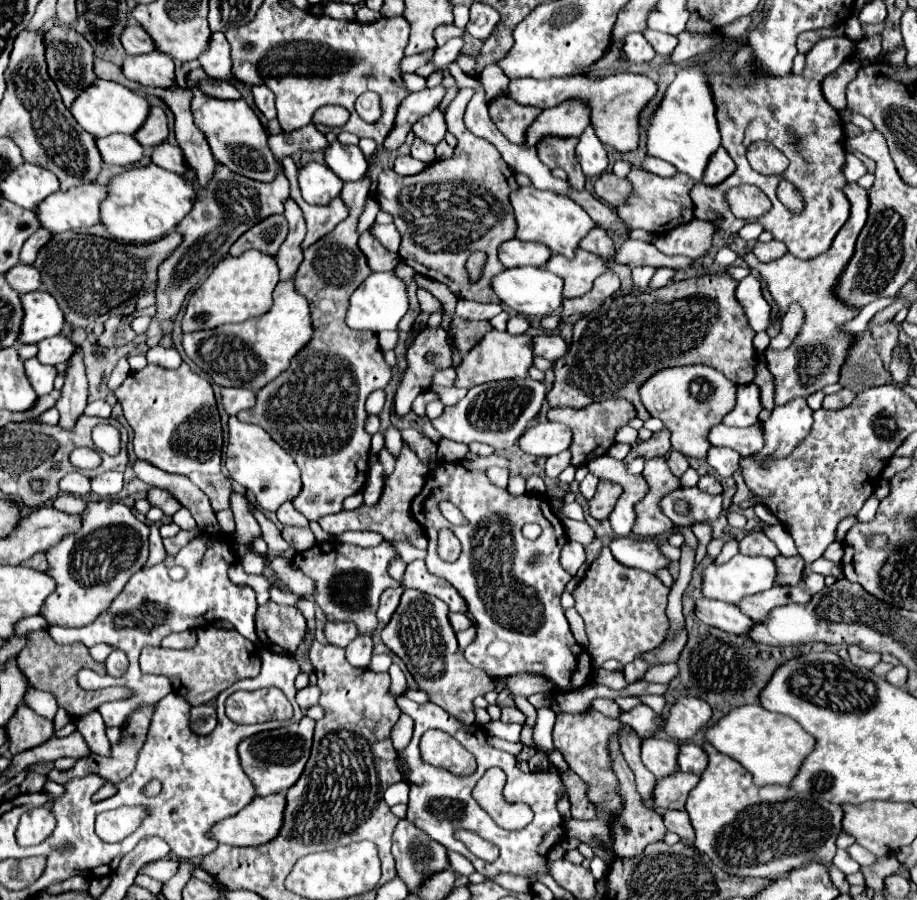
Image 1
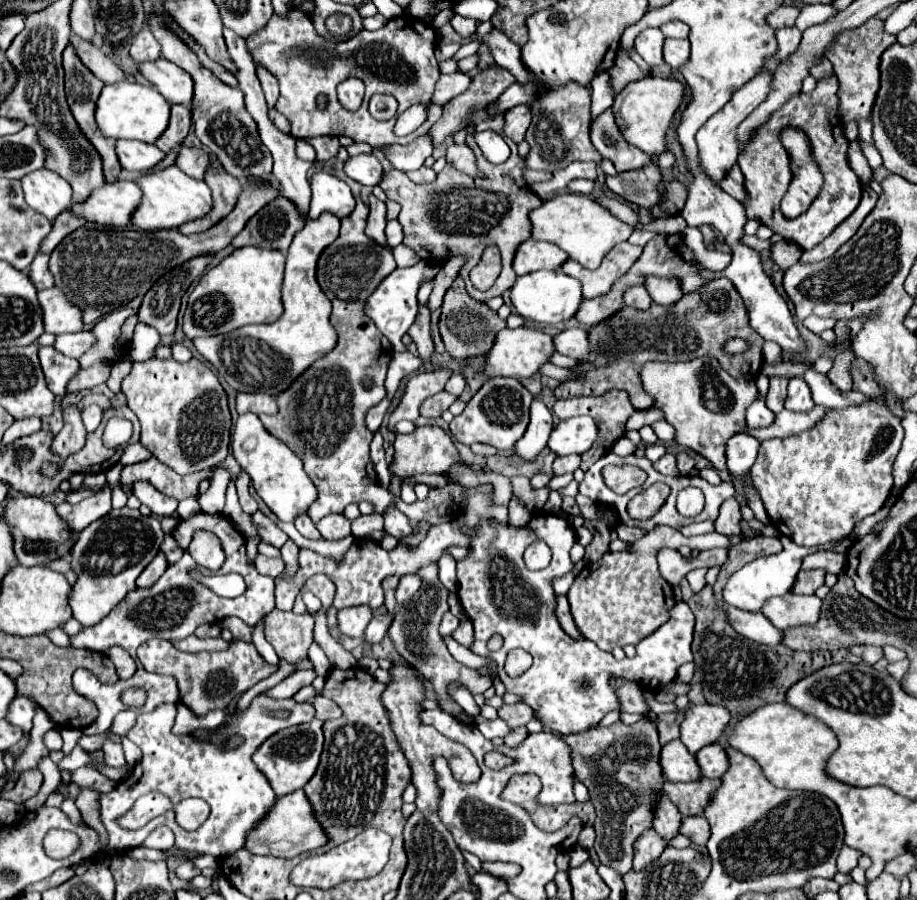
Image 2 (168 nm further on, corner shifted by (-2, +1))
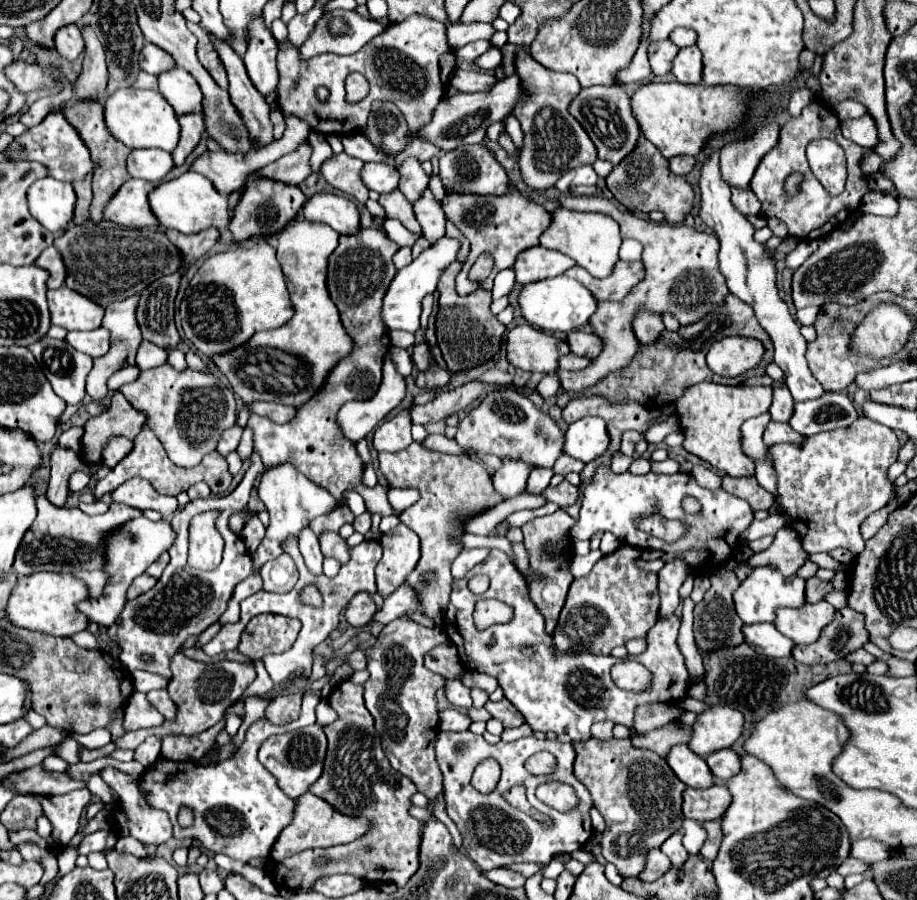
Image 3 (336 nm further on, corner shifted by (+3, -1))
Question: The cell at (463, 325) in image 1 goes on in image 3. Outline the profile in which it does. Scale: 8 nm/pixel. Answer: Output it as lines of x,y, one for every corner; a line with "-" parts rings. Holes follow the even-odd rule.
451,263
445,273
439,279
439,313
437,313
437,341
443,353
443,359
447,361
447,367
451,373
467,371
471,367
477,367
481,363
487,363
493,359
501,349
501,337
505,331
505,325
497,321
497,317
491,313
491,291
477,289
467,297
459,297
455,291
455,277
461,271
461,263
-
469,317
471,317
471,333
469,333

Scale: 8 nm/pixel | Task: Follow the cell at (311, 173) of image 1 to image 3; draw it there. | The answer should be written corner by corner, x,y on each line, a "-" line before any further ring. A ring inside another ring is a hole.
315,193
305,205
303,217
313,223
331,225
339,235
353,235
361,229
361,215
355,203
333,193

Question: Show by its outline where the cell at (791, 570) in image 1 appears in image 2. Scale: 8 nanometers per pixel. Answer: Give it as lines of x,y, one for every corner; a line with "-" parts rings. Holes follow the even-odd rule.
800,569
798,579
792,587
792,593
800,593
800,595
814,595
814,591
824,585
824,569

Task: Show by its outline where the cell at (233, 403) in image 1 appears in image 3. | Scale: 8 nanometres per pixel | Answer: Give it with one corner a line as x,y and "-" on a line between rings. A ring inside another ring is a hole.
265,401
253,403
251,411
257,415
263,415
263,417
269,417
275,423
289,423
293,419
293,413
295,413
293,407
279,405
279,403
265,403

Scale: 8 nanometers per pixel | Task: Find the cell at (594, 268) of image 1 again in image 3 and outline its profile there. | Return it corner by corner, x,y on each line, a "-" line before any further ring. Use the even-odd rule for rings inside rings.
617,261
613,273
605,279
597,279
591,277
585,269
581,269
579,265
571,267
567,273
567,277
577,279
579,283
583,283
599,301
603,299
613,299
613,301
621,301
629,295
629,291
645,277
645,269
643,263
625,263
625,261

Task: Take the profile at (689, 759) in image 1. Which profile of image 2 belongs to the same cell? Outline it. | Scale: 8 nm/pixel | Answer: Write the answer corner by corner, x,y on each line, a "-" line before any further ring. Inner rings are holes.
718,743
702,747
702,751
696,753
696,761
704,777
722,777
722,773
728,769
728,757

